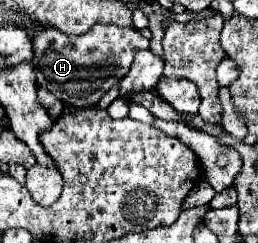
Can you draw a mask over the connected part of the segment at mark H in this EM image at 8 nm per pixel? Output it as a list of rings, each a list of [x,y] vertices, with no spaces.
[[[98,25],[92,27],[86,35],[64,35],[54,27],[48,27],[46,31],[38,31],[36,39],[32,41],[34,45],[34,73],[36,73],[36,85],[46,87],[52,91],[62,103],[72,105],[72,107],[94,107],[104,93],[108,93],[130,69],[130,63],[134,61],[134,51],[136,49],[148,49],[150,41],[142,37],[140,31],[132,27],[116,27],[116,25]]]

